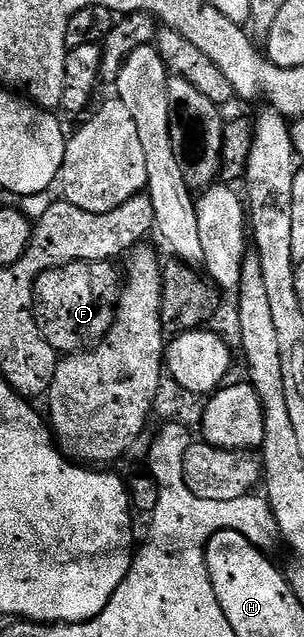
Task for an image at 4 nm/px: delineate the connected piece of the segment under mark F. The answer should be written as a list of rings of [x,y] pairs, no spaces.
[[[114,262],[70,263],[54,267],[35,278],[39,304],[33,308],[35,320],[49,345],[66,357],[94,348],[109,333],[119,306],[121,271]]]

